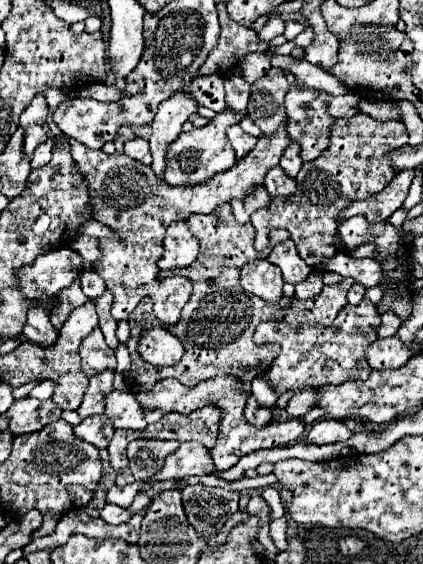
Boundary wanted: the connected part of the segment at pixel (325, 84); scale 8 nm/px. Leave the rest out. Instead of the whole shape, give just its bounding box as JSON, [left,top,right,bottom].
[270,54,348,94]

